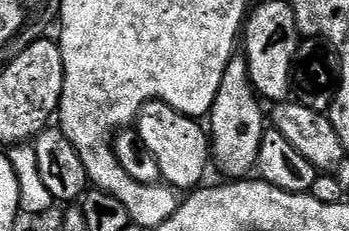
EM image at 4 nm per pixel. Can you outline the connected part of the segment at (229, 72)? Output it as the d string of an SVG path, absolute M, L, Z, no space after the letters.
M234 58L223 74L219 94L213 103L213 111L208 117L211 148L215 153L216 163L218 160L230 172L230 177L245 178L256 169L259 146L267 127L267 116L266 113L265 116L261 113L260 103L262 104L262 101L249 80L248 63L244 59Z

